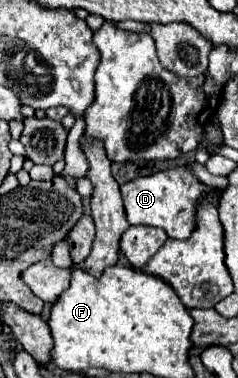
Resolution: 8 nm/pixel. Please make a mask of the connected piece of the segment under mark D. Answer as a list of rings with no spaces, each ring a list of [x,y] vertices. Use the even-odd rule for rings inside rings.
[[[189,166],[161,170],[151,176],[135,178],[121,186],[121,196],[125,202],[127,222],[163,228],[173,240],[187,240],[195,230],[195,212],[199,210],[199,196],[213,192],[211,186],[199,182]]]

